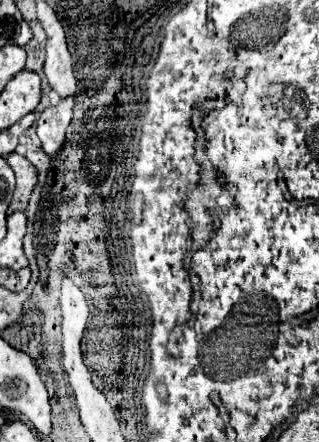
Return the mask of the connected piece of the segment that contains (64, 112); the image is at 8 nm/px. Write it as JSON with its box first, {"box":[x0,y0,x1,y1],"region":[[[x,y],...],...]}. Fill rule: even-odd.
{"box":[37,98,73,156],"region":[[[63,98],[57,106],[45,108],[37,120],[37,136],[45,154],[53,156],[65,142],[65,130],[73,118],[73,98]]]}

